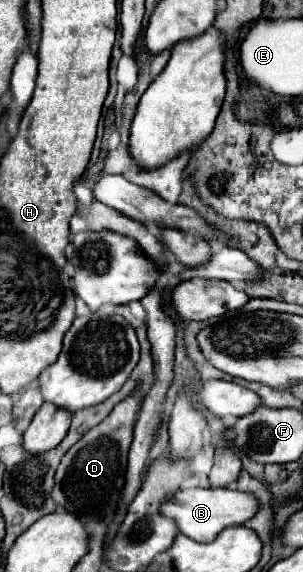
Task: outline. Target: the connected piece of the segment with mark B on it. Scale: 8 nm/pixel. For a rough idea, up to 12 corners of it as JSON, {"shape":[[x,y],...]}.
{"shape":[[236,488],[176,492],[162,514],[196,542],[212,542],[258,512]]}

